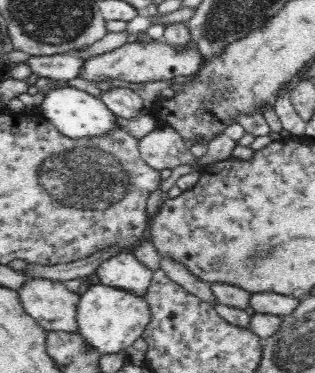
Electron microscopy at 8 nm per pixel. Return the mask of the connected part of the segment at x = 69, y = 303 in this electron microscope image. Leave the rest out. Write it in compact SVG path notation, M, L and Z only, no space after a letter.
M37 279L25 283L19 290L19 298L29 316L33 317L46 331L64 333L78 332L76 324L76 306L81 295L69 291L61 282Z

